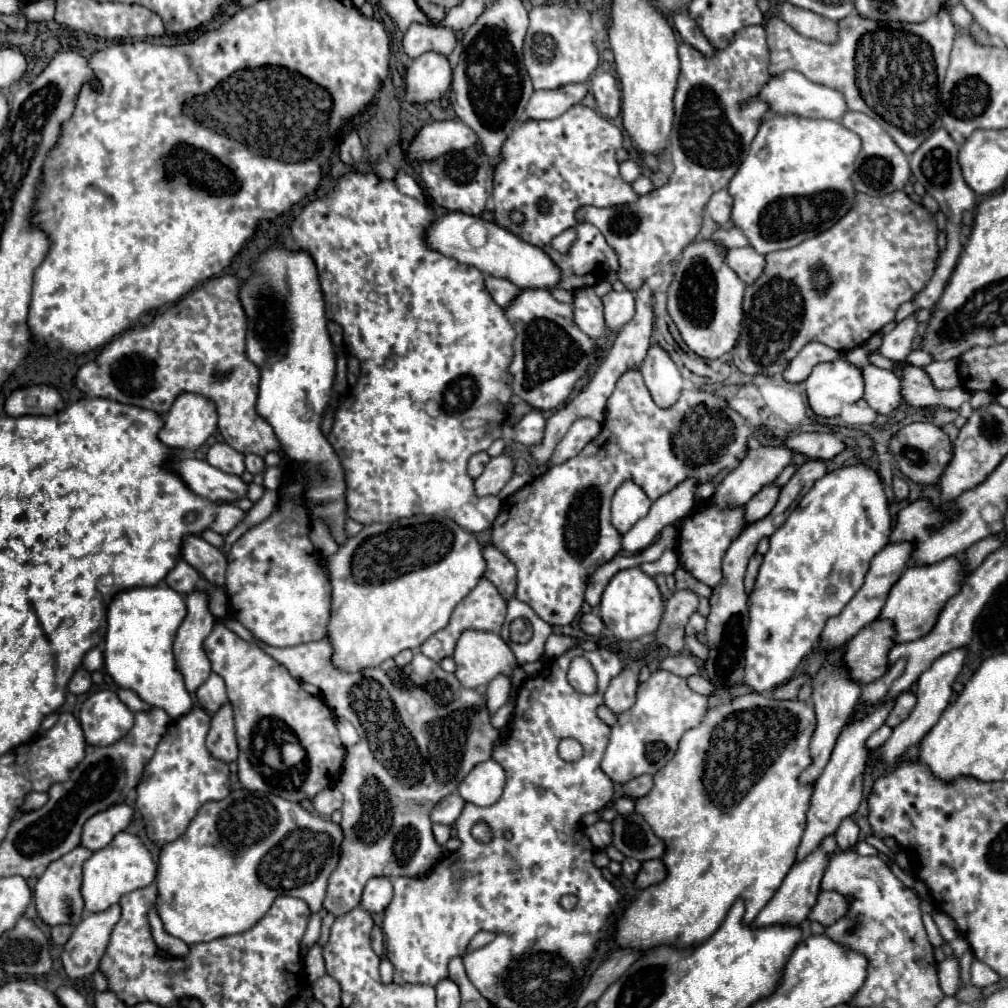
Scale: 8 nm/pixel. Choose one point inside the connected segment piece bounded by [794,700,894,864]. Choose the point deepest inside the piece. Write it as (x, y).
(837, 793)

